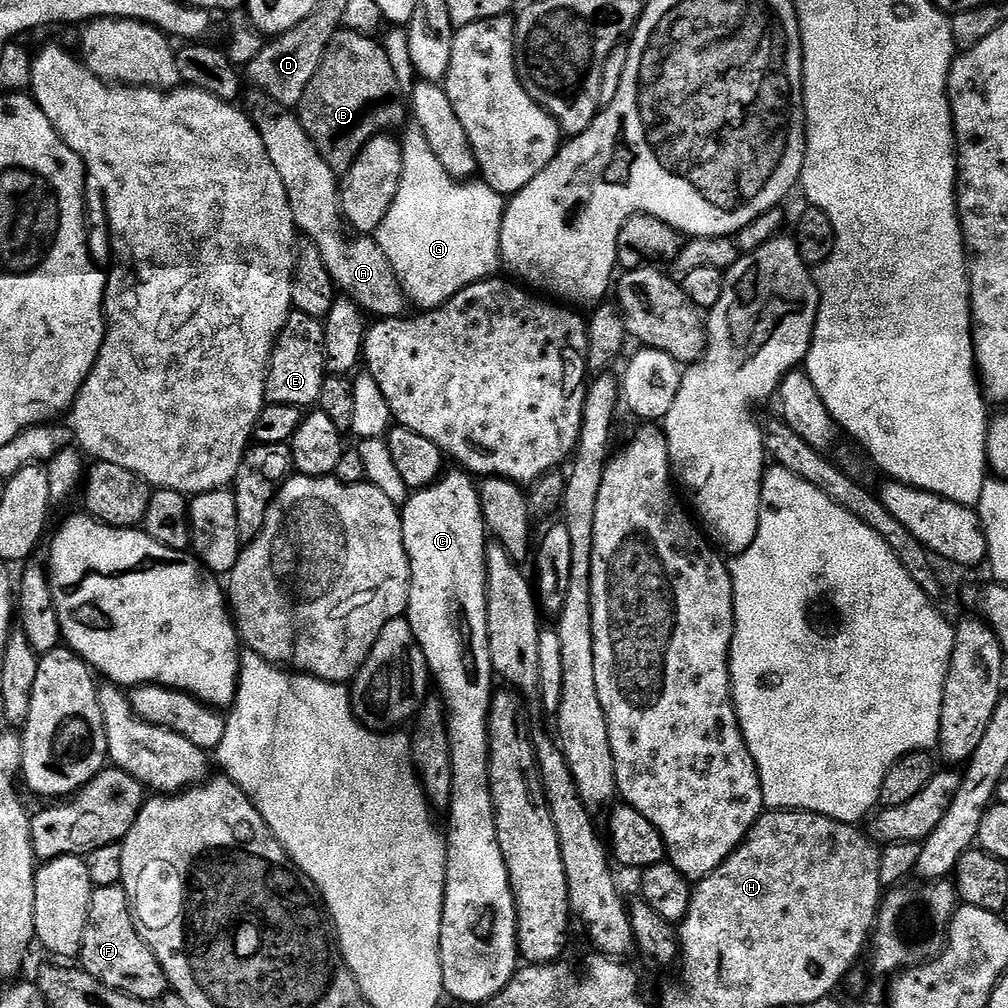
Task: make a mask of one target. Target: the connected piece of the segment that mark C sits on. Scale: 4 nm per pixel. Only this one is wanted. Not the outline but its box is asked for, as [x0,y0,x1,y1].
[402,470,518,1005]

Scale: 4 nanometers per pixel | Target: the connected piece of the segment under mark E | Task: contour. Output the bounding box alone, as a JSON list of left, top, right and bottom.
[264,310,325,409]

